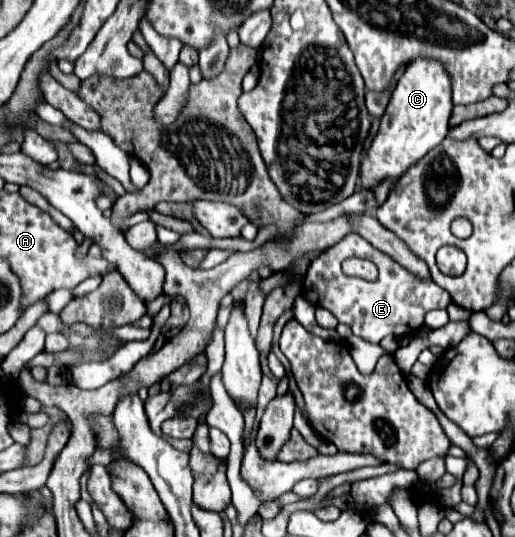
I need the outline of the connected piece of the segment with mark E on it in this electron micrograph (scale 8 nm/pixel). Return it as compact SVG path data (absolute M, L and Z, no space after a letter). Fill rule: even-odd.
M353 233L347 235L343 241L327 249L321 257L317 257L303 283L303 297L317 307L329 309L339 323L345 323L351 327L353 335L363 337L371 343L379 343L385 335L403 337L411 335L411 331L419 331L423 325L423 317L431 309L445 309L451 303L449 293L445 289L437 287L433 281L421 281L419 277L413 277L401 269L399 263L395 263L391 257L385 257L385 253L373 249L361 235ZM349 257L361 257L369 259L379 267L379 281L369 283L357 277L349 277L341 271L341 263Z

